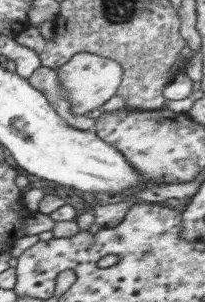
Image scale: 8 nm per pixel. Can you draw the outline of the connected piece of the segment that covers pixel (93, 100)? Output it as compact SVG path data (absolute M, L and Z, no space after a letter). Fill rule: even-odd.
M77 52L72 59L56 69L62 89L67 90L71 111L75 115L92 116L100 111L101 106L116 95L123 83L123 68L112 59L89 52Z

